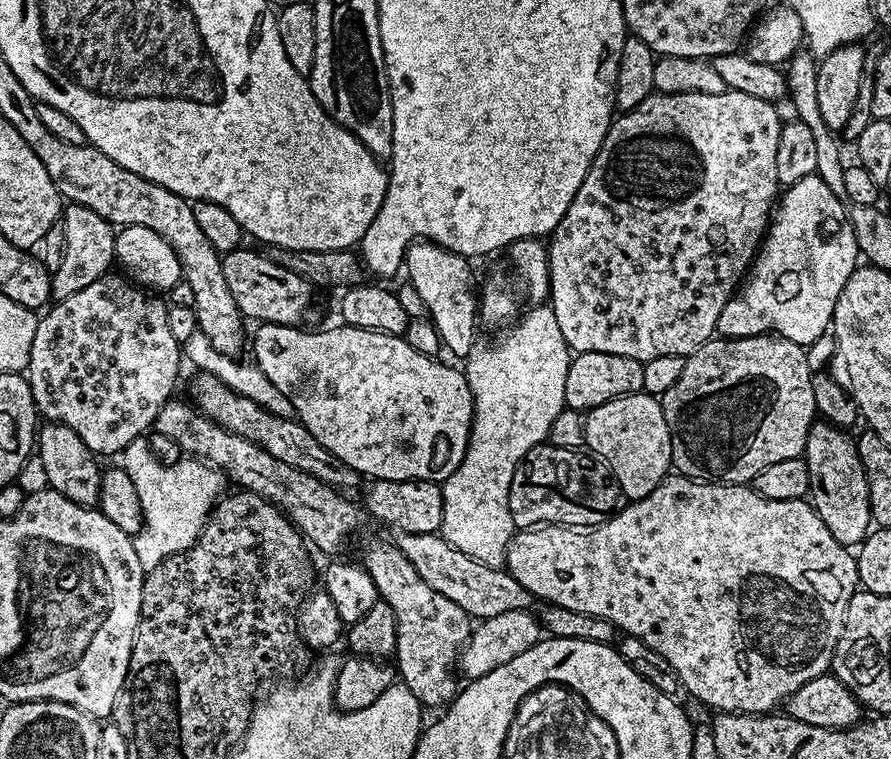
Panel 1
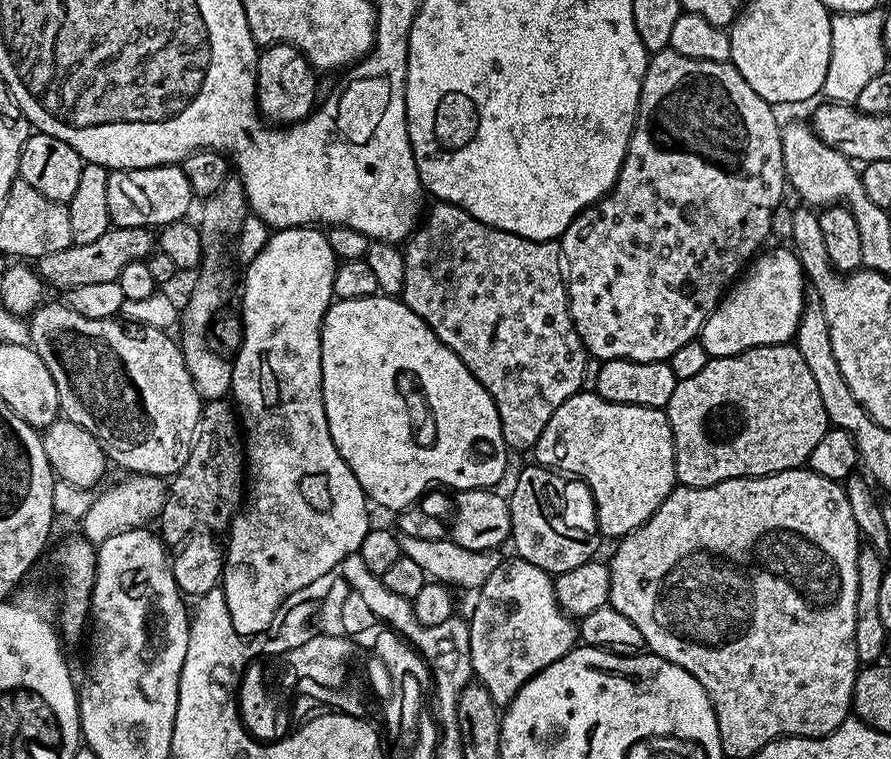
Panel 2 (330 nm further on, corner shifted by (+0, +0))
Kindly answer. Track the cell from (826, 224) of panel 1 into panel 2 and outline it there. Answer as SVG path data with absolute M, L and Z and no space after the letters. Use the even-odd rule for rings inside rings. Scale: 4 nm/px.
M791 247L767 252L757 255L747 265L743 275L720 297L720 303L706 318L698 339L706 346L709 357L736 356L747 348L787 344L795 337L806 299L804 267Z

